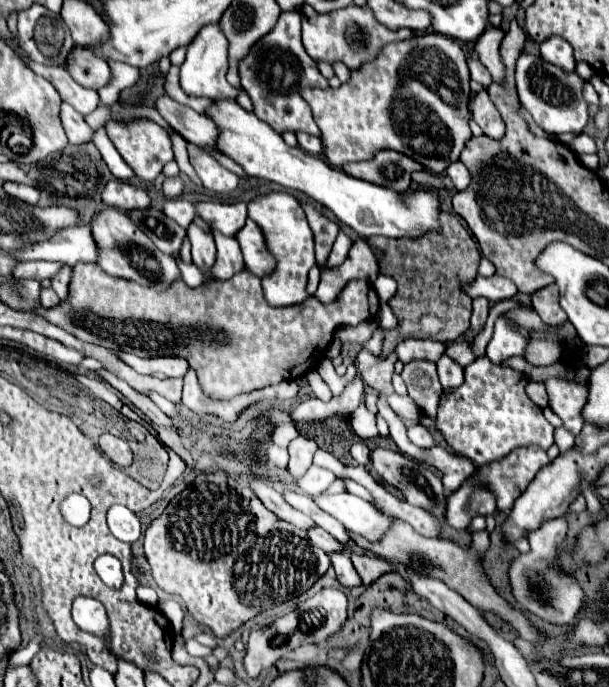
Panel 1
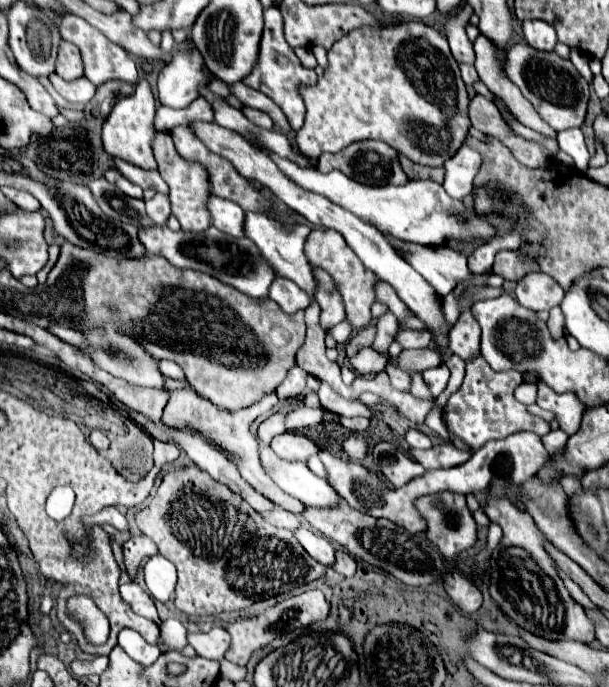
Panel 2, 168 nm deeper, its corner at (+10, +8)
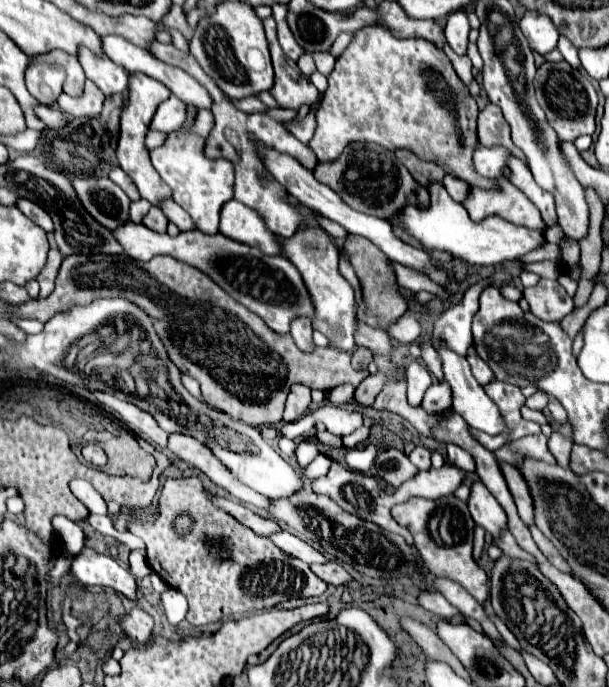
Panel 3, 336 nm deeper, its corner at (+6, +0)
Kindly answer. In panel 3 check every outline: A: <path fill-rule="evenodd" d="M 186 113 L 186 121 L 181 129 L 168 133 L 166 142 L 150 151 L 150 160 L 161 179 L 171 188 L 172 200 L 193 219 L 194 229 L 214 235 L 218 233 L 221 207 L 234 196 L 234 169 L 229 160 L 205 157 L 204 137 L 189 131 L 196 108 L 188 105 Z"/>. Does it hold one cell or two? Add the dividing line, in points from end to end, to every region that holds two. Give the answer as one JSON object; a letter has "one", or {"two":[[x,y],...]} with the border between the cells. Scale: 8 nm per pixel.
{"A":"one"}

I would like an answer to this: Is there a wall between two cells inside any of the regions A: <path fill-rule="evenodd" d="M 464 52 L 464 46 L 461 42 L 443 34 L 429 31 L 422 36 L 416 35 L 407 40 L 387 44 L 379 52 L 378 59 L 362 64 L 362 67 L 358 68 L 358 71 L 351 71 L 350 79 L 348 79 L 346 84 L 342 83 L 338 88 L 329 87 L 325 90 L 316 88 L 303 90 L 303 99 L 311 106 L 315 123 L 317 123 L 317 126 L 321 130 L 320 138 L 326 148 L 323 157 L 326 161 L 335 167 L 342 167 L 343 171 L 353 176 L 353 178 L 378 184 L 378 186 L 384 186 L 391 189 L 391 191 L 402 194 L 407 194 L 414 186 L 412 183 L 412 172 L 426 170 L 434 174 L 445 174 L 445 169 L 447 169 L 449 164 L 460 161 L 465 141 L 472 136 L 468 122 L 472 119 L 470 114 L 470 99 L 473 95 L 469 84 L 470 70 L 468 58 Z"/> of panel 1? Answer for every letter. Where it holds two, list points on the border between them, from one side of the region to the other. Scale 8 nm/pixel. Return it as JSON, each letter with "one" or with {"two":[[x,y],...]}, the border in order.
{"A":{"two":[[341,166],[349,162],[370,159],[380,149],[394,149],[412,157],[425,169]]}}

